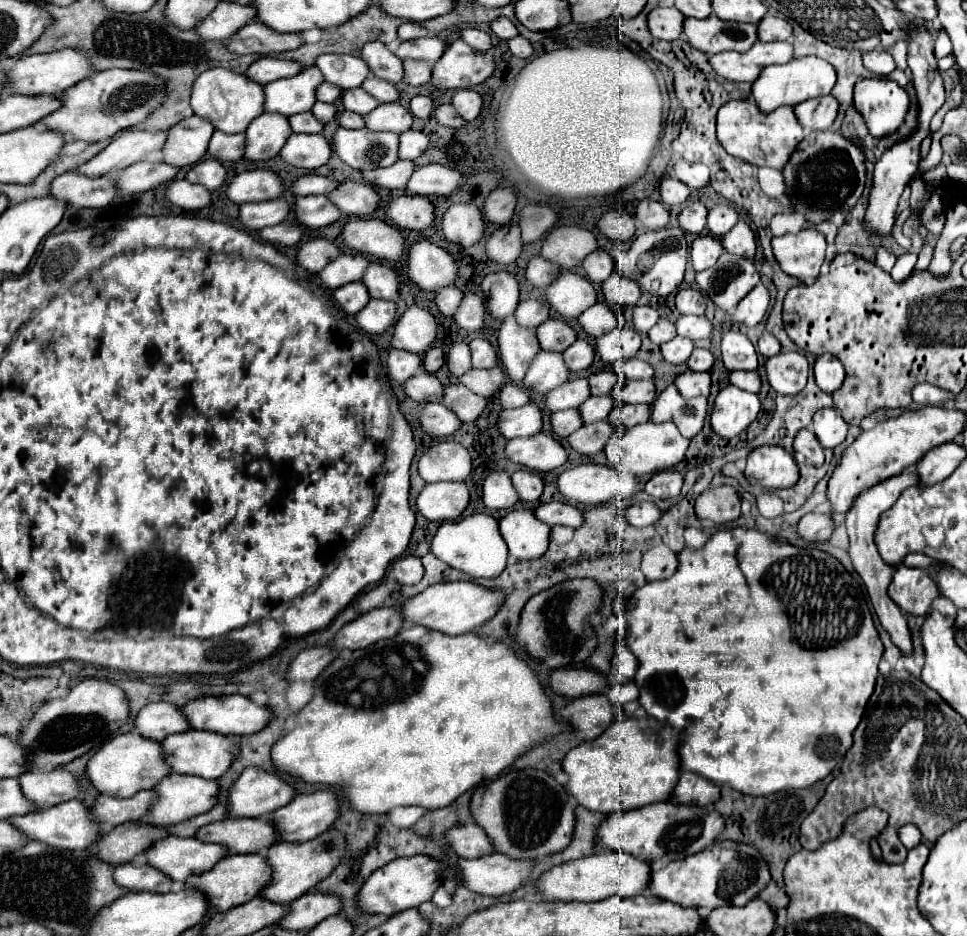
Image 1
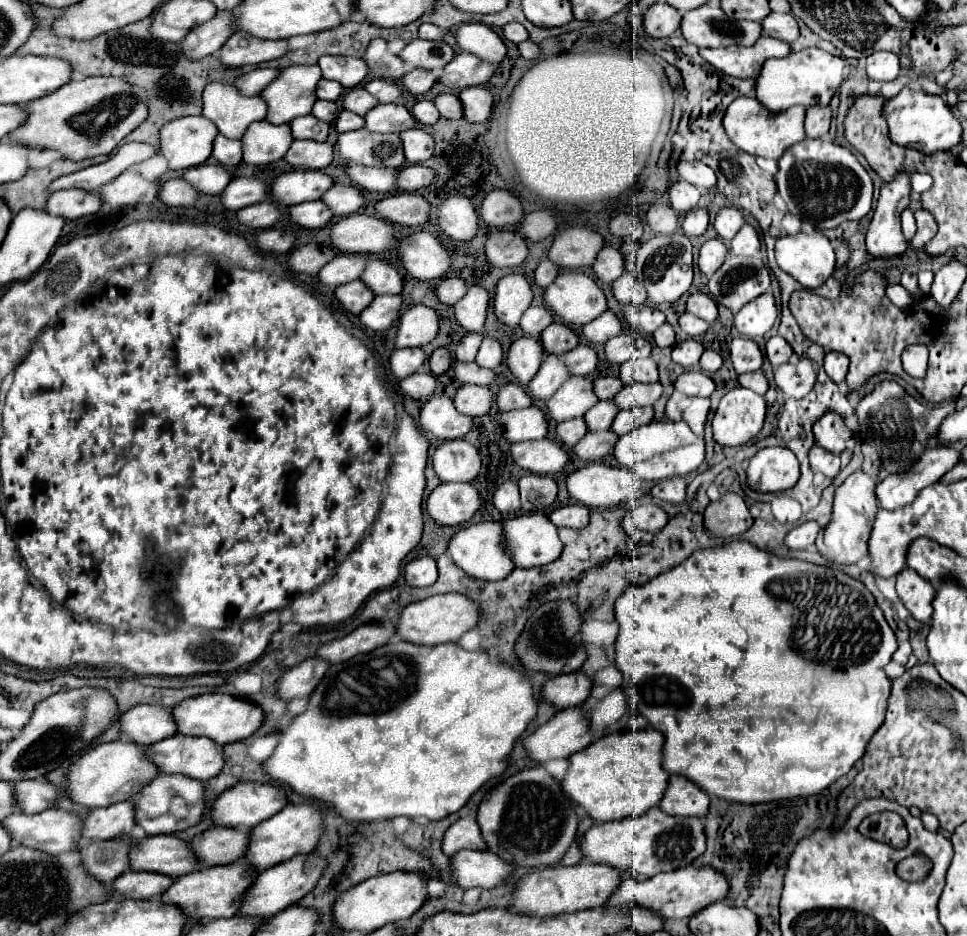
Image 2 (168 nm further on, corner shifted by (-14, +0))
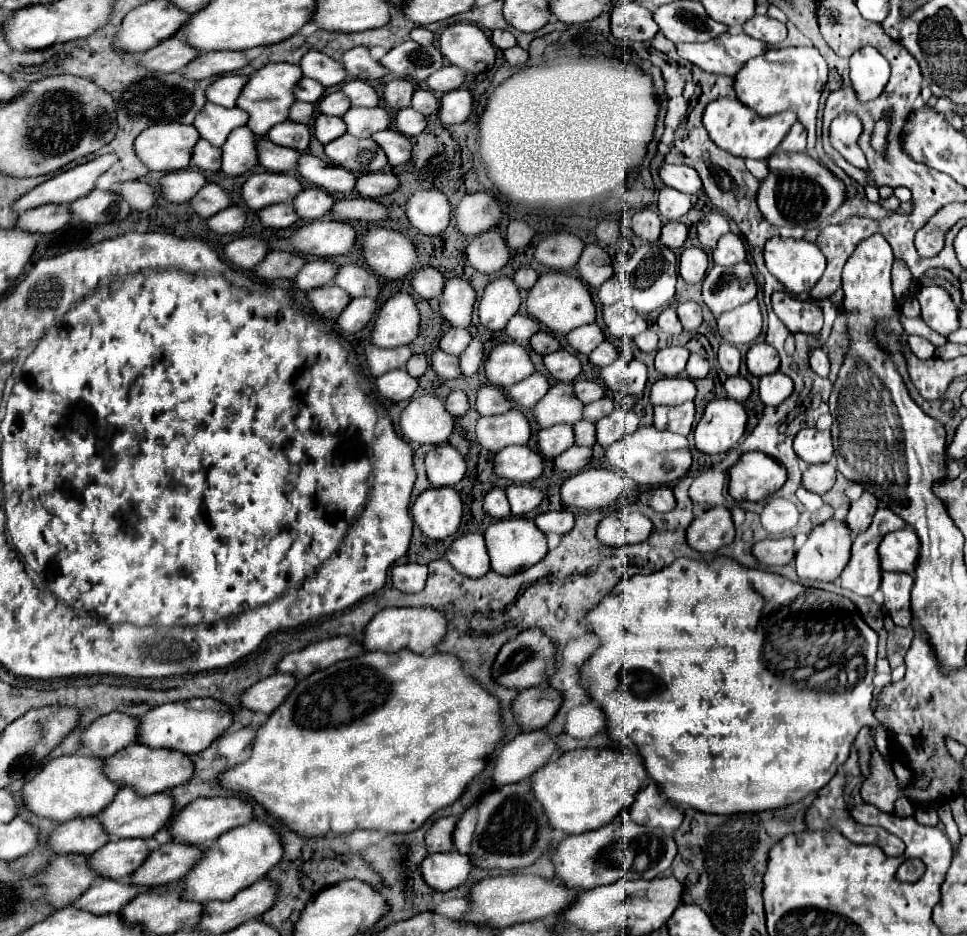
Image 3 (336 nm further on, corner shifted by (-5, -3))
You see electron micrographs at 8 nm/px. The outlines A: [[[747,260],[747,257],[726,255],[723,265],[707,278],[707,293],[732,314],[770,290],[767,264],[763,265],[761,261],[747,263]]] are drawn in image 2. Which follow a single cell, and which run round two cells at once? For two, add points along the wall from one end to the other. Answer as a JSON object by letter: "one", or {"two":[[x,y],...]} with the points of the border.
{"A":"one"}

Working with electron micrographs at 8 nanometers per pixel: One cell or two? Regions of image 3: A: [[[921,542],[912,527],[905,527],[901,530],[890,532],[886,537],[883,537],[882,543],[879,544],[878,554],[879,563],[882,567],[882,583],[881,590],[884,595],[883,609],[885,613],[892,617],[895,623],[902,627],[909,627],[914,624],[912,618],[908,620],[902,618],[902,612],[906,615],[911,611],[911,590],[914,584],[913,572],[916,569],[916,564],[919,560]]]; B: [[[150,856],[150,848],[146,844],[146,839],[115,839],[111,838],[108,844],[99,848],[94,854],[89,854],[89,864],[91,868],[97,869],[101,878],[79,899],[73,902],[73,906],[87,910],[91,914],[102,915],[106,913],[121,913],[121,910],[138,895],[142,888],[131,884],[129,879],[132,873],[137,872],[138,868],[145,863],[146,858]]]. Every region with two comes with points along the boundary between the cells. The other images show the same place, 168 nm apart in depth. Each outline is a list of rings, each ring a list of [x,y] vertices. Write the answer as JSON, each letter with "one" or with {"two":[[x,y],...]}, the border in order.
{"A":{"two":[[883,571],[897,571],[912,575]]},"B":{"two":[[101,877],[115,879],[128,879]]}}

